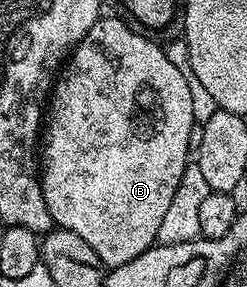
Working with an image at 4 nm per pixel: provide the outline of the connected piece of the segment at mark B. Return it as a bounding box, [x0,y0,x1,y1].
[38,16,198,268]

